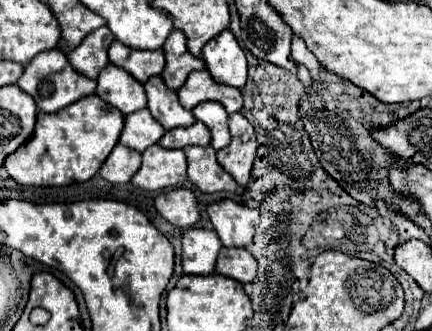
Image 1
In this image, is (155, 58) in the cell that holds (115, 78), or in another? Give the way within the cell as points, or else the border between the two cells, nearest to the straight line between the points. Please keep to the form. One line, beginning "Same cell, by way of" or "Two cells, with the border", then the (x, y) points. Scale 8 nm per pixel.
Two cells, with the border (111, 62), (117, 65), (117, 68), (124, 69), (125, 72), (130, 73), (141, 84), (144, 84)

